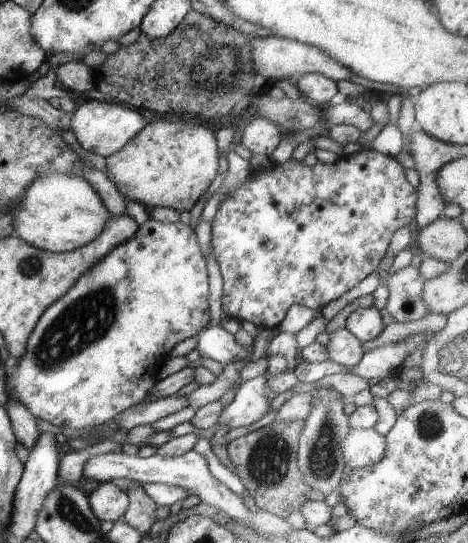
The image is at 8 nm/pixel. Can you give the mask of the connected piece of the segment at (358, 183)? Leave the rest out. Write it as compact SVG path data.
M361 147L359 151L349 155L338 156L333 163L321 163L317 160L315 165L307 167L302 161L286 161L275 163L268 159L267 165L261 169L252 169L247 175L247 179L235 189L229 191L227 197L219 203L219 209L210 220L211 239L210 245L213 247L213 255L217 261L220 275L222 277L221 309L229 317L233 317L237 322L247 321L257 327L265 329L277 328L281 323L287 310L293 304L299 304L309 309L320 309L330 301L335 301L343 293L355 287L359 281L365 279L367 275L377 269L379 260L384 257L385 251L391 236L397 229L403 226L412 226L416 212L416 191L403 174L404 169L393 156L388 156L375 151L375 149Z

